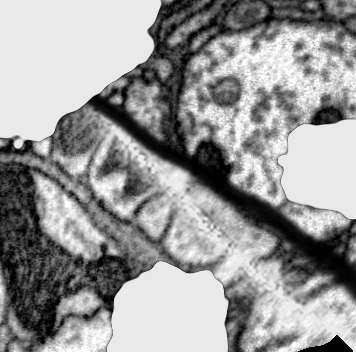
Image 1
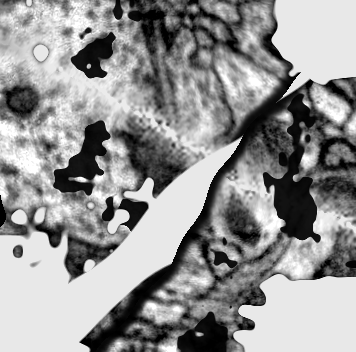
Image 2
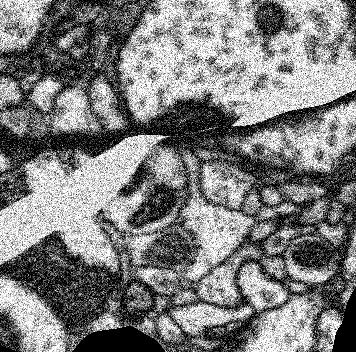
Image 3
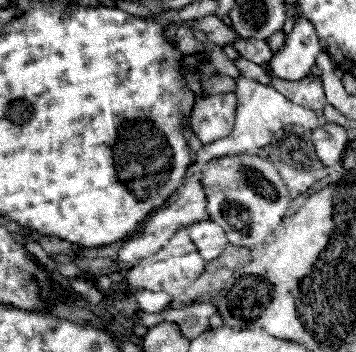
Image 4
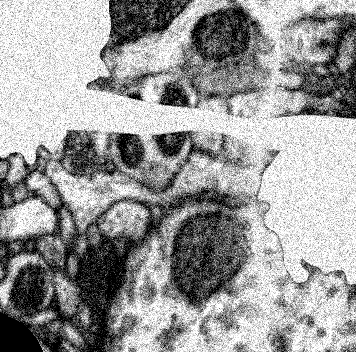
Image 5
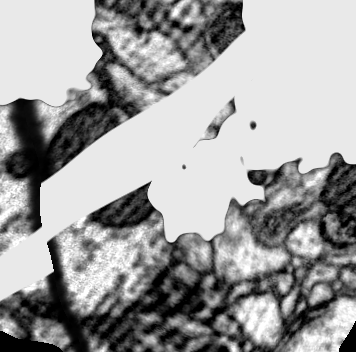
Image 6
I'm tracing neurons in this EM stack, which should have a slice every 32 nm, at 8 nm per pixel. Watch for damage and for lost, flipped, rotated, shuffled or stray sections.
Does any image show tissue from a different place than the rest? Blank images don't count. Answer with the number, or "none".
none

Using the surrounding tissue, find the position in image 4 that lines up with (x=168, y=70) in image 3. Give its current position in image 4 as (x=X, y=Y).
(x=93, y=196)

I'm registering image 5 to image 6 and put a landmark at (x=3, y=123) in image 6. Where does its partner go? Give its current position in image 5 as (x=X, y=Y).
(x=321, y=341)

